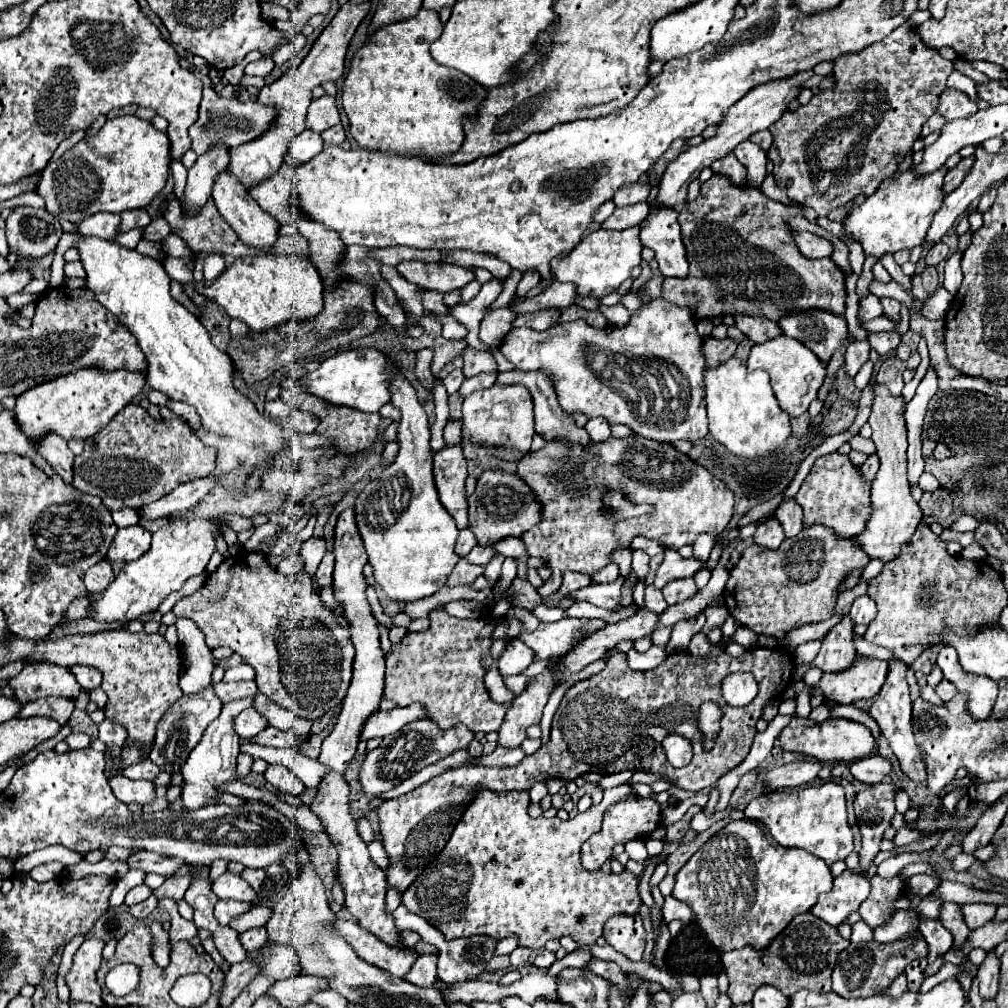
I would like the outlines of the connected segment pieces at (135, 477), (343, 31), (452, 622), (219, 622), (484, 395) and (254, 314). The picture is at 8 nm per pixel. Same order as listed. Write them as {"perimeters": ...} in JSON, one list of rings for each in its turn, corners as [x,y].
{"perimeters":[[[[131,403],[97,435],[85,439],[85,451],[75,457],[75,489],[97,495],[109,511],[149,505],[175,487],[215,471],[217,451],[201,443],[185,419],[153,419],[143,407]]],[[[345,3],[337,11],[337,15],[331,19],[331,23],[323,29],[323,33],[317,37],[317,41],[313,43],[307,57],[295,69],[289,69],[283,77],[279,77],[271,85],[265,85],[259,91],[257,101],[263,105],[275,107],[275,111],[277,111],[273,123],[257,139],[229,149],[227,171],[231,175],[235,175],[247,189],[271,179],[281,169],[281,165],[285,163],[285,155],[289,151],[289,141],[293,139],[293,135],[305,131],[305,115],[307,115],[307,107],[311,103],[313,87],[323,85],[325,81],[337,81],[345,73],[345,55],[349,49],[349,41],[351,41],[355,29],[359,27],[359,23],[363,21],[363,17],[367,15],[369,7],[371,7],[369,3],[361,3],[361,5]]],[[[441,607],[433,609],[429,619],[429,629],[407,633],[401,643],[391,645],[391,651],[385,653],[387,671],[383,699],[391,699],[399,707],[421,703],[427,717],[441,729],[451,729],[457,723],[463,723],[473,733],[499,731],[511,703],[497,703],[491,699],[483,681],[487,673],[483,667],[483,655],[489,653],[493,629],[503,619],[493,617],[489,609],[477,619],[457,619]]],[[[239,551],[237,555],[227,557],[199,591],[183,597],[173,607],[173,613],[177,617],[193,619],[205,633],[205,641],[211,649],[227,645],[239,653],[243,661],[255,669],[255,683],[259,691],[299,717],[319,719],[323,713],[335,709],[347,693],[355,657],[355,647],[349,637],[351,623],[341,613],[325,607],[319,591],[315,589],[315,577],[307,571],[301,571],[295,579],[291,579],[277,571],[261,551]]],[[[493,385],[489,389],[475,391],[463,401],[463,443],[481,447],[513,449],[527,453],[531,449],[531,437],[535,433],[531,395],[523,385]]],[[[249,255],[247,259],[235,259],[203,293],[217,299],[229,317],[241,319],[255,333],[275,329],[291,319],[311,321],[323,311],[323,281],[313,263],[299,255]]]]}

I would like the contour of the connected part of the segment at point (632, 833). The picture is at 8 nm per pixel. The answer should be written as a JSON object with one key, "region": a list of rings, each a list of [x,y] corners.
{"region":[[[629,797],[627,801],[615,803],[611,805],[605,815],[603,815],[603,825],[601,831],[591,835],[583,847],[581,847],[581,863],[585,869],[589,871],[597,871],[601,869],[601,865],[611,859],[611,849],[615,843],[627,843],[629,839],[639,839],[639,837],[647,837],[661,821],[661,813],[659,813],[659,803],[655,803],[653,799],[641,799],[641,797]]]}

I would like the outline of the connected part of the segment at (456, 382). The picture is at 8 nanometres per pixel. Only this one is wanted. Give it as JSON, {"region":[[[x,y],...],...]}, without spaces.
{"region":[[[453,369],[453,371],[443,379],[443,385],[445,385],[447,393],[451,395],[451,393],[455,393],[455,391],[461,387],[461,383],[463,383],[463,381],[465,381],[463,369]]]}

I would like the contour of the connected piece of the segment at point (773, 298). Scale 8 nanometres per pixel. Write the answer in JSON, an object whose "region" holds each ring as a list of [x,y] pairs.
{"region":[[[713,175],[701,183],[701,191],[695,201],[685,203],[679,213],[681,239],[687,249],[689,275],[683,279],[665,277],[661,295],[665,301],[679,307],[687,307],[693,317],[715,319],[723,315],[757,315],[779,321],[785,315],[797,311],[829,311],[833,315],[845,313],[845,275],[831,259],[807,259],[795,245],[797,231],[789,225],[791,217],[805,217],[805,207],[769,199],[761,189],[753,185],[735,185],[725,175]]]}

